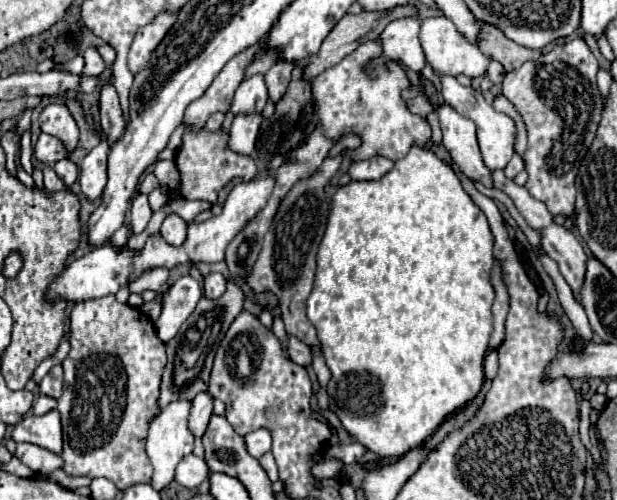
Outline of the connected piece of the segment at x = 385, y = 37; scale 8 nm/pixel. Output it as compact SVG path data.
M402 18L402 20L390 22L378 38L382 54L364 64L366 74L372 74L374 68L386 66L390 62L396 62L408 70L420 72L426 62L418 40L418 28L420 28L418 18Z

